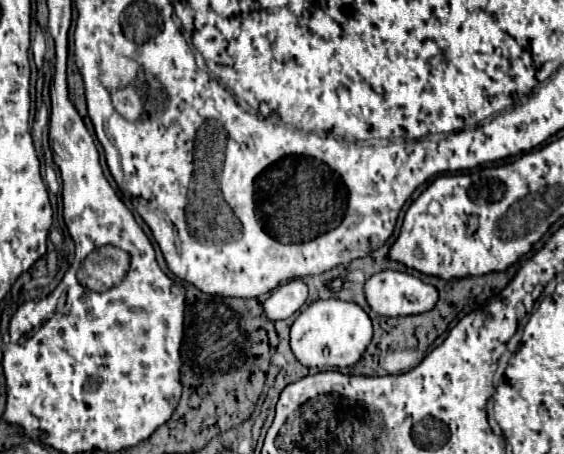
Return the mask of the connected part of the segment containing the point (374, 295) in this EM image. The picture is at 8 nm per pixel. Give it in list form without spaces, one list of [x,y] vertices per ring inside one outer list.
[[[383,269],[373,277],[369,277],[369,281],[365,283],[365,297],[375,313],[383,317],[405,317],[405,315],[419,315],[431,311],[439,299],[439,293],[433,285],[421,281],[411,273]]]

